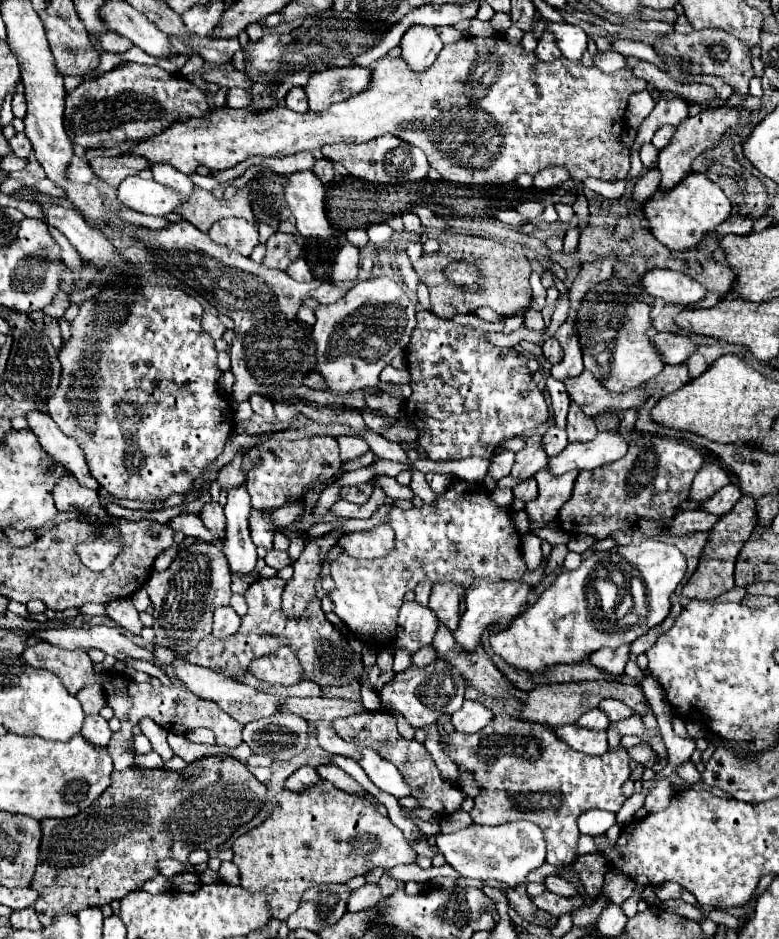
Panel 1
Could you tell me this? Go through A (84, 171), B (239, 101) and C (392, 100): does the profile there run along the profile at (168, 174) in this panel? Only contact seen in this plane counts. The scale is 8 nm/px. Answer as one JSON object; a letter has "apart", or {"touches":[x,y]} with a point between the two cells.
{"A":"apart","B":"apart","C":{"touches":[171,164]}}

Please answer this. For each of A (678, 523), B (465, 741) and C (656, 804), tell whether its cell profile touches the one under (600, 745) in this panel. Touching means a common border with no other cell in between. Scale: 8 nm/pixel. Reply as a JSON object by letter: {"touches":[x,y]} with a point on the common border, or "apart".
{"A":"apart","B":{"touches":[575,749]},"C":"apart"}

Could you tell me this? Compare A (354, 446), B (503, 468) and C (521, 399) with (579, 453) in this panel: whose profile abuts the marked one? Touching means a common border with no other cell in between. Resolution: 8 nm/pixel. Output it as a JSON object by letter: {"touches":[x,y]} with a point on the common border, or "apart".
{"A":"apart","B":"apart","C":"apart"}

